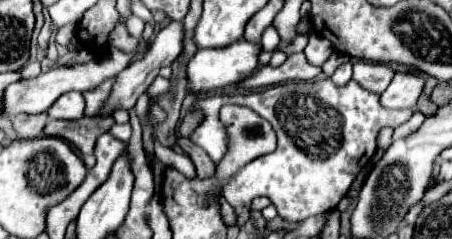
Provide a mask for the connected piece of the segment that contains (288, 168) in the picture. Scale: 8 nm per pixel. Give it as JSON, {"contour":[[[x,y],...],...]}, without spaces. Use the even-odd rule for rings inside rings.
{"contour":[[[326,78],[316,80],[314,84],[290,82],[246,96],[210,96],[196,104],[196,108],[204,110],[206,120],[194,130],[190,140],[198,144],[214,164],[218,164],[228,150],[228,134],[218,118],[224,104],[238,104],[254,110],[272,124],[278,136],[278,146],[272,154],[248,162],[222,186],[224,198],[234,206],[240,220],[248,218],[250,202],[256,196],[270,198],[278,216],[286,222],[302,222],[310,216],[334,210],[356,180],[356,174],[362,170],[362,162],[366,166],[374,156],[380,128],[400,126],[414,114],[414,110],[384,108],[380,104],[380,94],[358,86],[354,80],[346,86],[336,86]]]}

